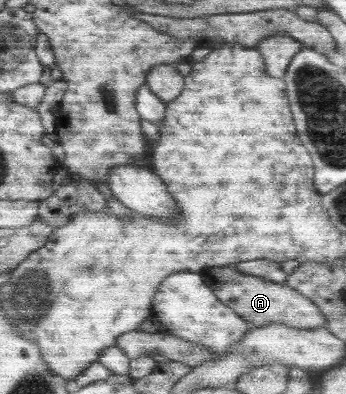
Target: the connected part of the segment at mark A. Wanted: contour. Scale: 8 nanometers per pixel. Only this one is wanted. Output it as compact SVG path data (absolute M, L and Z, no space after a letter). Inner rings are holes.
M229 266L203 269L201 276L216 298L242 316L252 328L269 326L271 323L285 324L289 328L299 328L299 330L327 328L319 307L285 284L269 282L257 276L245 276Z

